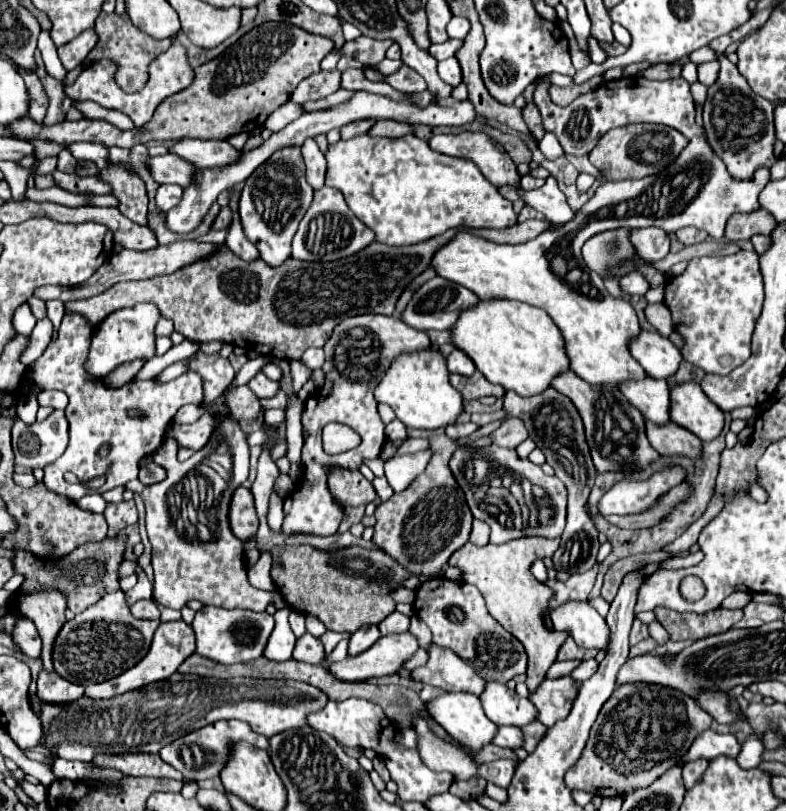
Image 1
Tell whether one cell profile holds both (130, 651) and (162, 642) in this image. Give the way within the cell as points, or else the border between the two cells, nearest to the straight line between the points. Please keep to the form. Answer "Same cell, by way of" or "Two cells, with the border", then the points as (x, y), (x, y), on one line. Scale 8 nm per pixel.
Two cells, with the border (85, 687), (106, 682), (106, 680), (113, 680), (116, 676), (123, 674), (132, 666), (138, 664), (150, 649), (151, 639), (161, 623)

